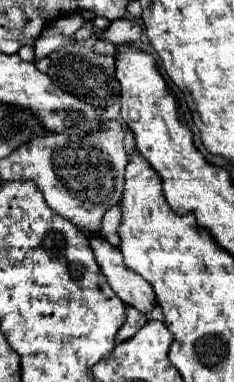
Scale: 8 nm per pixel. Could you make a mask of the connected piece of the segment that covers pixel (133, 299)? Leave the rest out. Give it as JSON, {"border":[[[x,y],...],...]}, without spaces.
{"border":[[[89,237],[89,241],[91,241],[91,249],[95,253],[95,259],[97,259],[103,275],[107,277],[111,289],[115,291],[115,295],[123,303],[137,307],[137,311],[141,311],[143,315],[151,313],[151,309],[157,305],[153,287],[141,275],[135,275],[133,271],[129,271],[125,267],[123,255],[117,247],[111,247],[101,237],[97,237],[97,239]]]}

